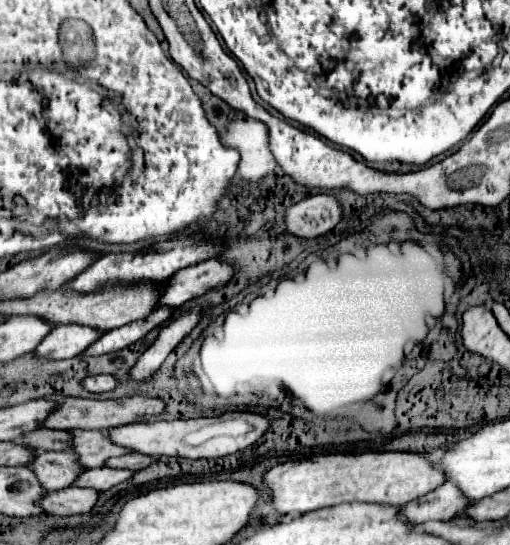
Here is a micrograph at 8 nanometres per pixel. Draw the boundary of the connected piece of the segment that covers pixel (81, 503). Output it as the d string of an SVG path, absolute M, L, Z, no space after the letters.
M68 486L64 490L44 494L44 498L40 498L36 504L46 514L70 516L70 514L86 514L86 512L90 512L90 508L96 504L96 500L98 500L96 490Z

